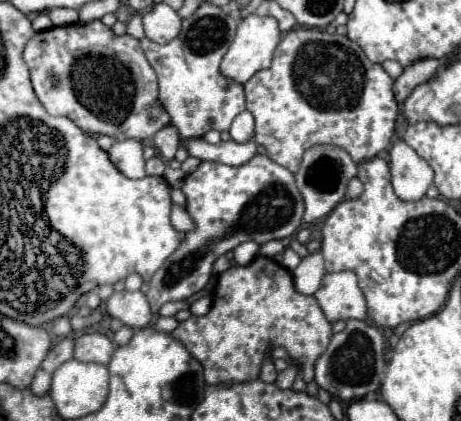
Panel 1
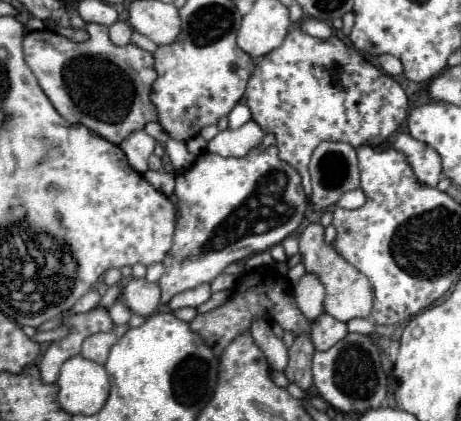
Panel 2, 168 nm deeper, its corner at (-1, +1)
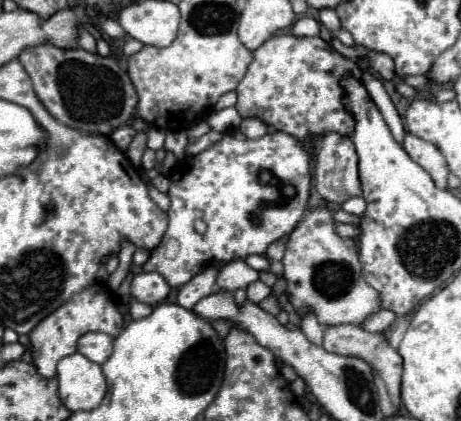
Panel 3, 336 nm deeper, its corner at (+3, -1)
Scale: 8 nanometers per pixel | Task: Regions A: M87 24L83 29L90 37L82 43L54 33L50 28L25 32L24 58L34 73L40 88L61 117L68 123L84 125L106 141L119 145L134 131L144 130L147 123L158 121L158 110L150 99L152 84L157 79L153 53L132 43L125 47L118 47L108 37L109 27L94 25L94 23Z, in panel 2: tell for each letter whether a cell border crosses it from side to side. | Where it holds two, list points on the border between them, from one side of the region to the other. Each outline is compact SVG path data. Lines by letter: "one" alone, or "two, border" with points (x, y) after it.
A: one

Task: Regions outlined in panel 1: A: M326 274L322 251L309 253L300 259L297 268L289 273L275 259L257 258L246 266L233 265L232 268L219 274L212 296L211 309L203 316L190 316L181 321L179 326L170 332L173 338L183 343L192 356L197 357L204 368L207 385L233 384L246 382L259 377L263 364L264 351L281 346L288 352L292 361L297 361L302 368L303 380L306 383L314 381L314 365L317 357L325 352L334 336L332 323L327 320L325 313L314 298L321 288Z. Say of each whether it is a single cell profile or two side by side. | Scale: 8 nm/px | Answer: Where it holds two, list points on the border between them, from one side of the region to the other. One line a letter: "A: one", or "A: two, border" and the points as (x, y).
A: two, border (292, 273), (293, 286), (301, 294), (313, 296)

